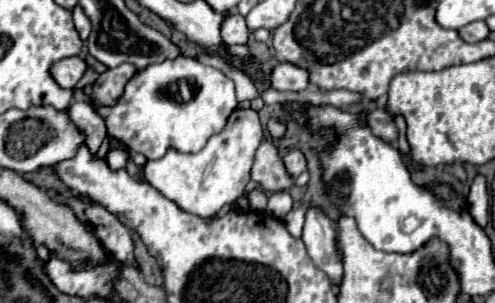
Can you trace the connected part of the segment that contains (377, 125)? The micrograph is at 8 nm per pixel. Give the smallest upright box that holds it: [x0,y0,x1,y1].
[367,108,397,142]

